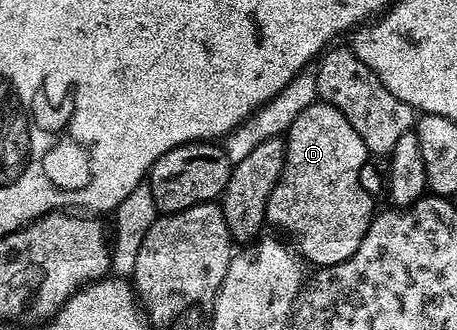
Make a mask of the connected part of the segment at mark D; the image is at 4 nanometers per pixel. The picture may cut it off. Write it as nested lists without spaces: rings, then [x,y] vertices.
[[[316,100],[309,108],[305,108],[305,112],[301,112],[301,116],[297,116],[297,120],[293,120],[286,132],[285,141],[285,165],[267,201],[267,222],[284,230],[295,241],[294,249],[308,263],[311,261],[312,267],[341,264],[349,260],[349,256],[357,252],[361,240],[365,240],[365,232],[377,210],[371,203],[374,202],[373,195],[361,188],[361,168],[369,161],[369,151],[361,136],[357,136],[353,124],[349,124],[349,120],[345,120],[337,108],[322,100]]]

